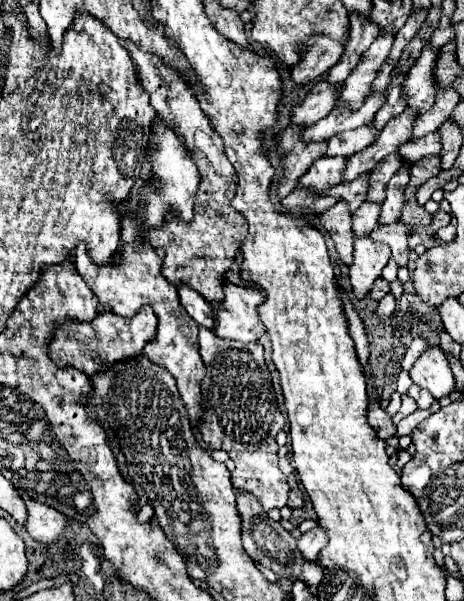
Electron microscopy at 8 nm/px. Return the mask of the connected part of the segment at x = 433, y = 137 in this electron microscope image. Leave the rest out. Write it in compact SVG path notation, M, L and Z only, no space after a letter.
M434 132L434 134L422 136L422 138L418 138L418 140L410 140L408 144L402 144L398 152L404 156L404 160L408 160L408 166L412 166L416 160L420 160L420 158L424 158L424 156L440 154L440 150L442 150L440 134Z

